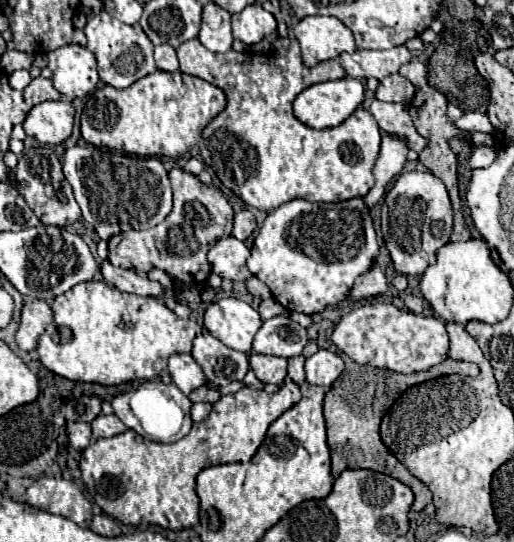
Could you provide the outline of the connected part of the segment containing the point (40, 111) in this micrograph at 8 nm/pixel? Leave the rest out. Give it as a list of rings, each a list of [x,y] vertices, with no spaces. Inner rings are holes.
[[[45,101],[35,105],[27,119],[23,121],[23,129],[29,137],[37,139],[45,145],[59,145],[63,143],[73,129],[73,115],[75,109],[69,101]]]

